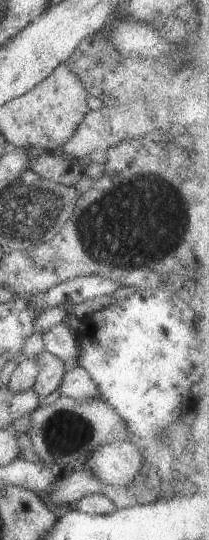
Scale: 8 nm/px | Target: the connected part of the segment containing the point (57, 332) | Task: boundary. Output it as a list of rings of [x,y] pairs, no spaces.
[[[62,323],[42,333],[44,350],[56,355],[65,362],[66,368],[76,366],[79,360],[77,333]]]

